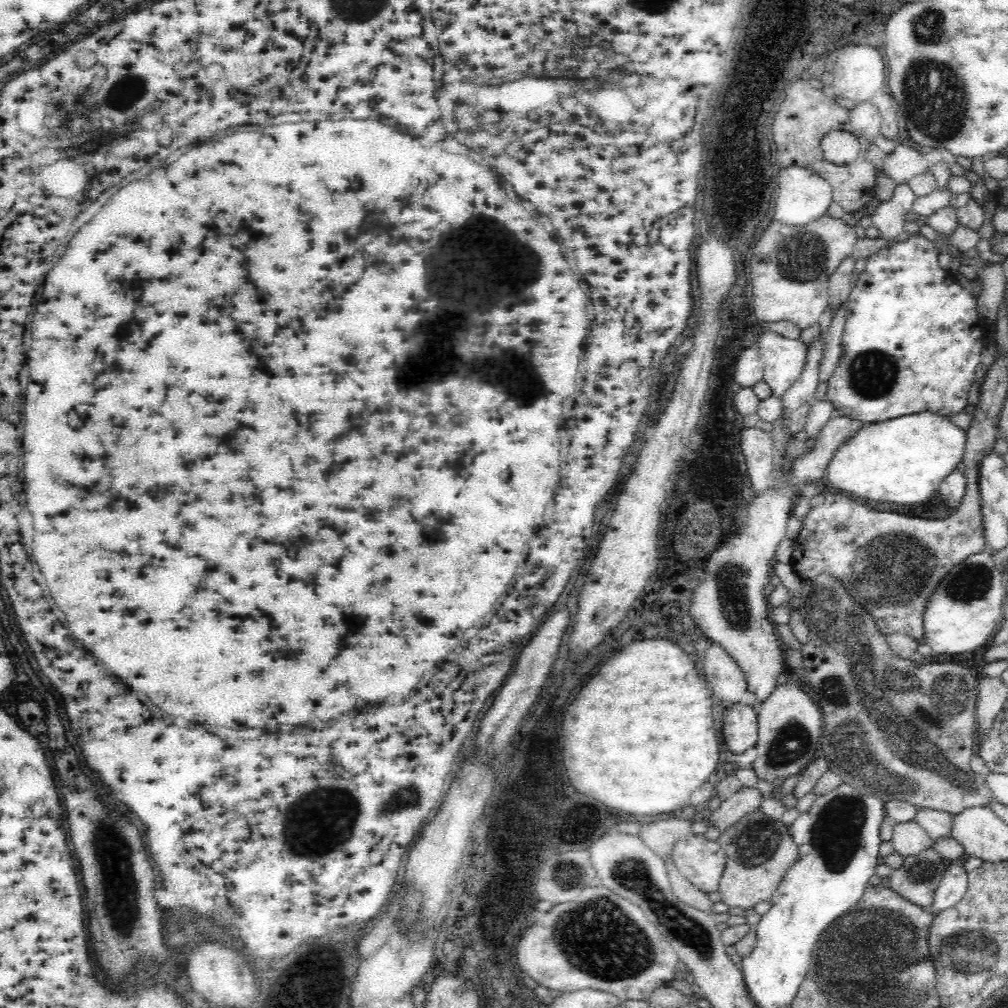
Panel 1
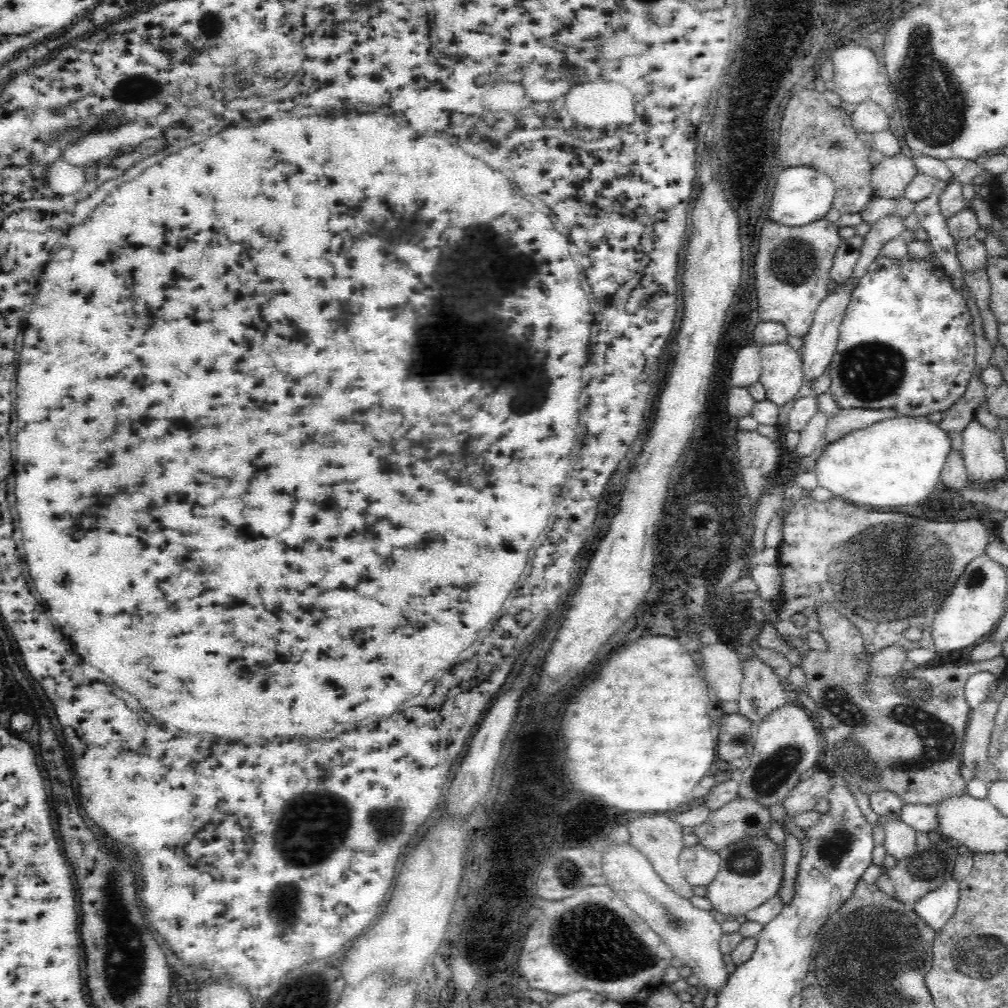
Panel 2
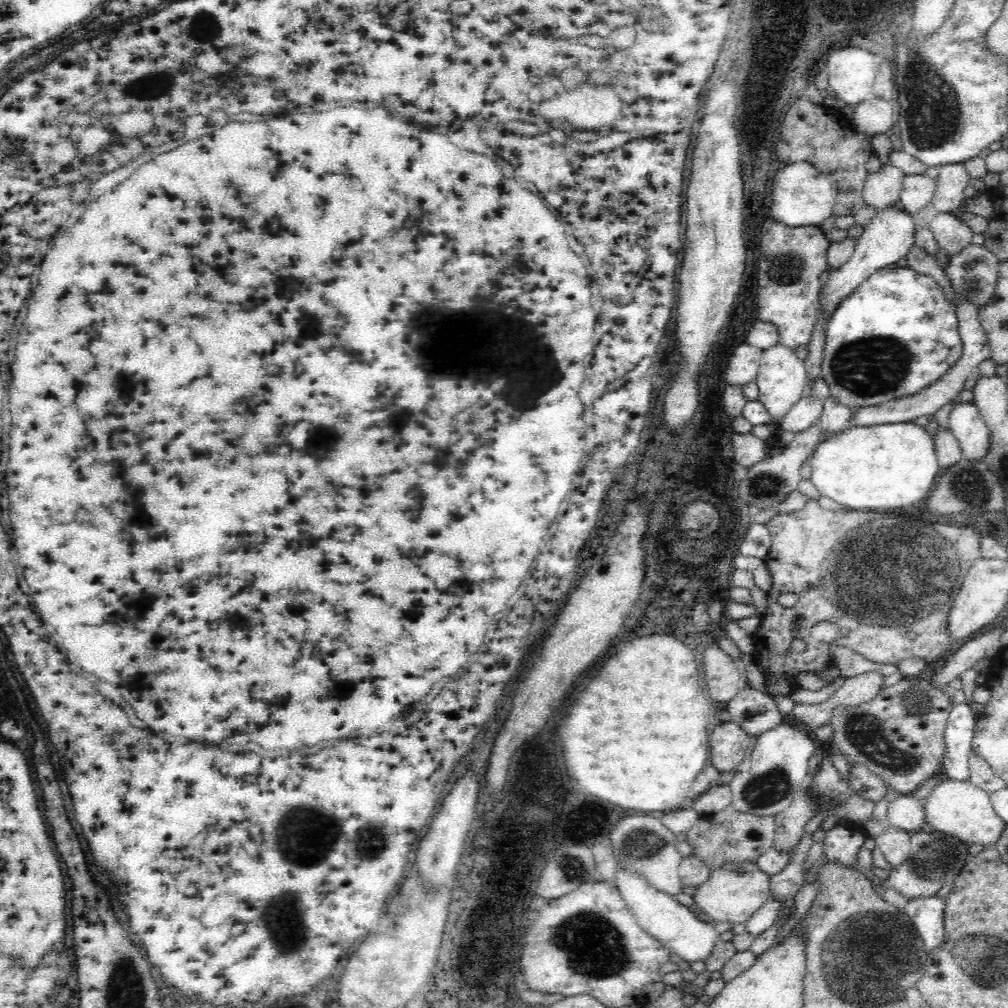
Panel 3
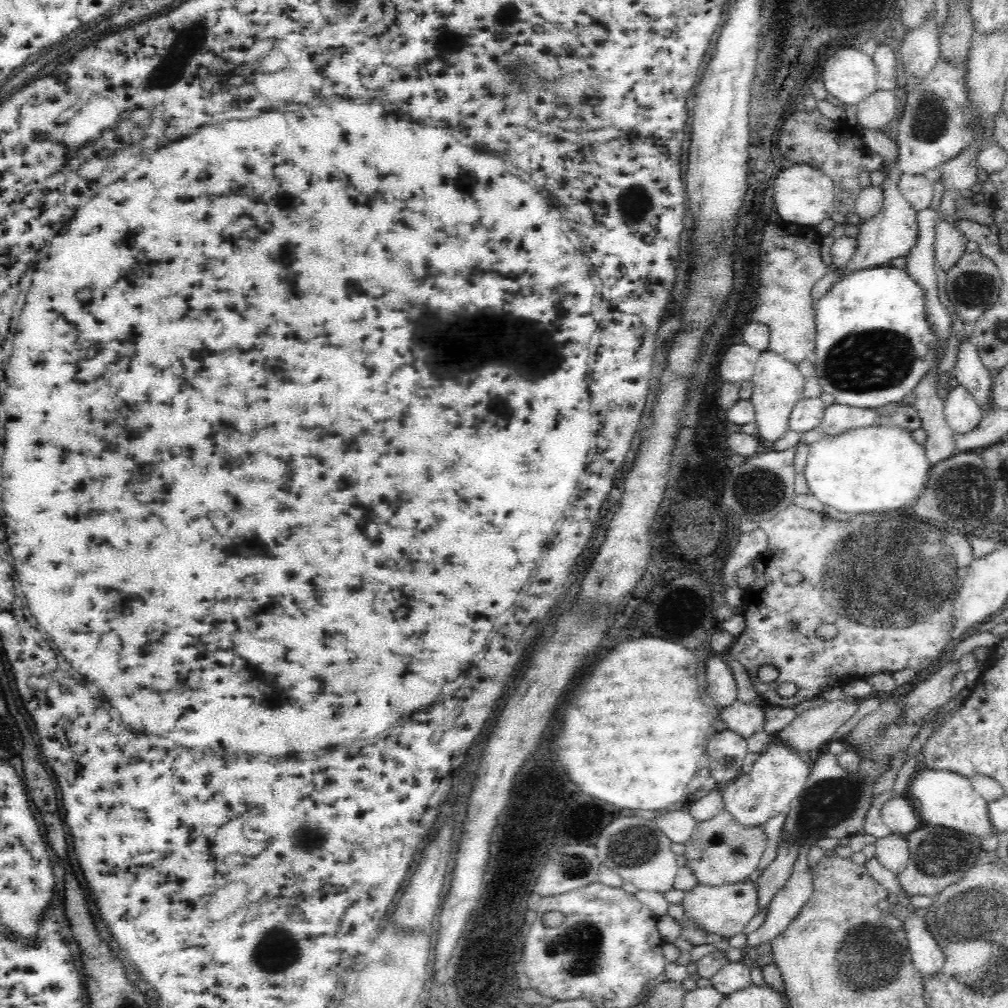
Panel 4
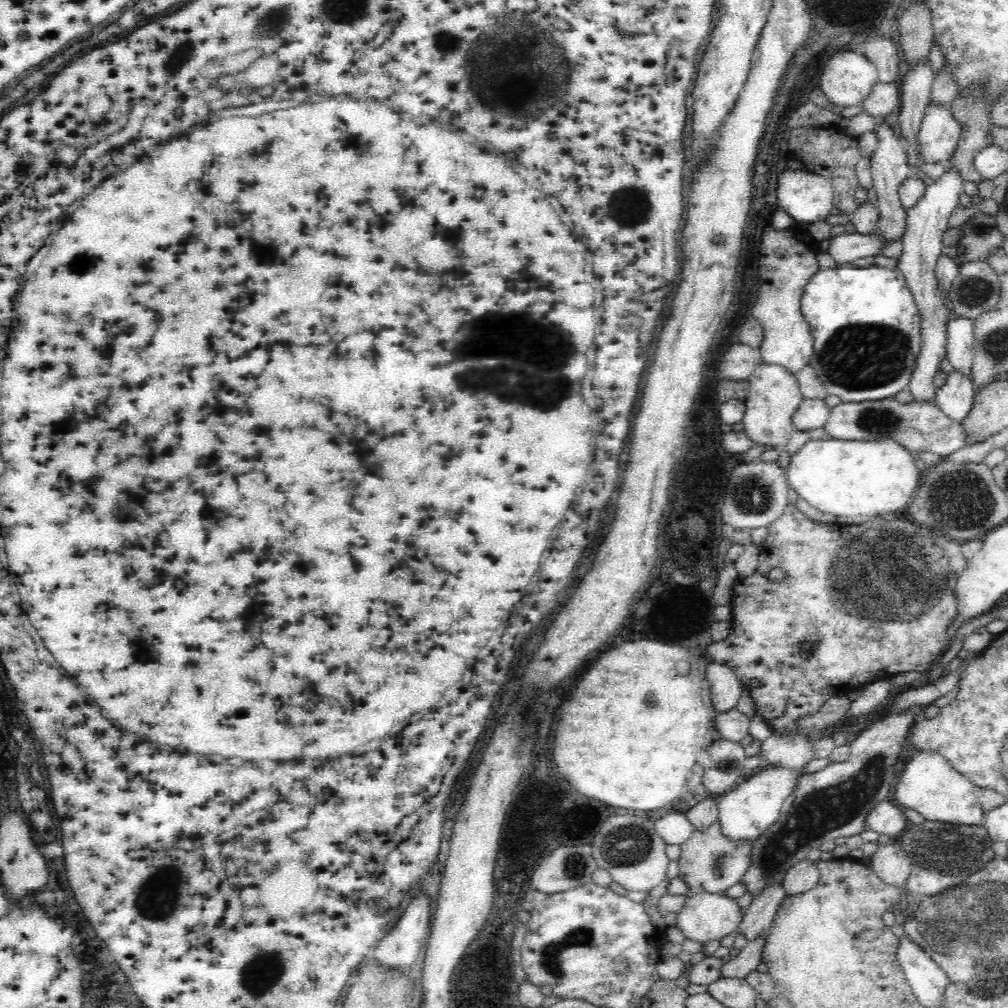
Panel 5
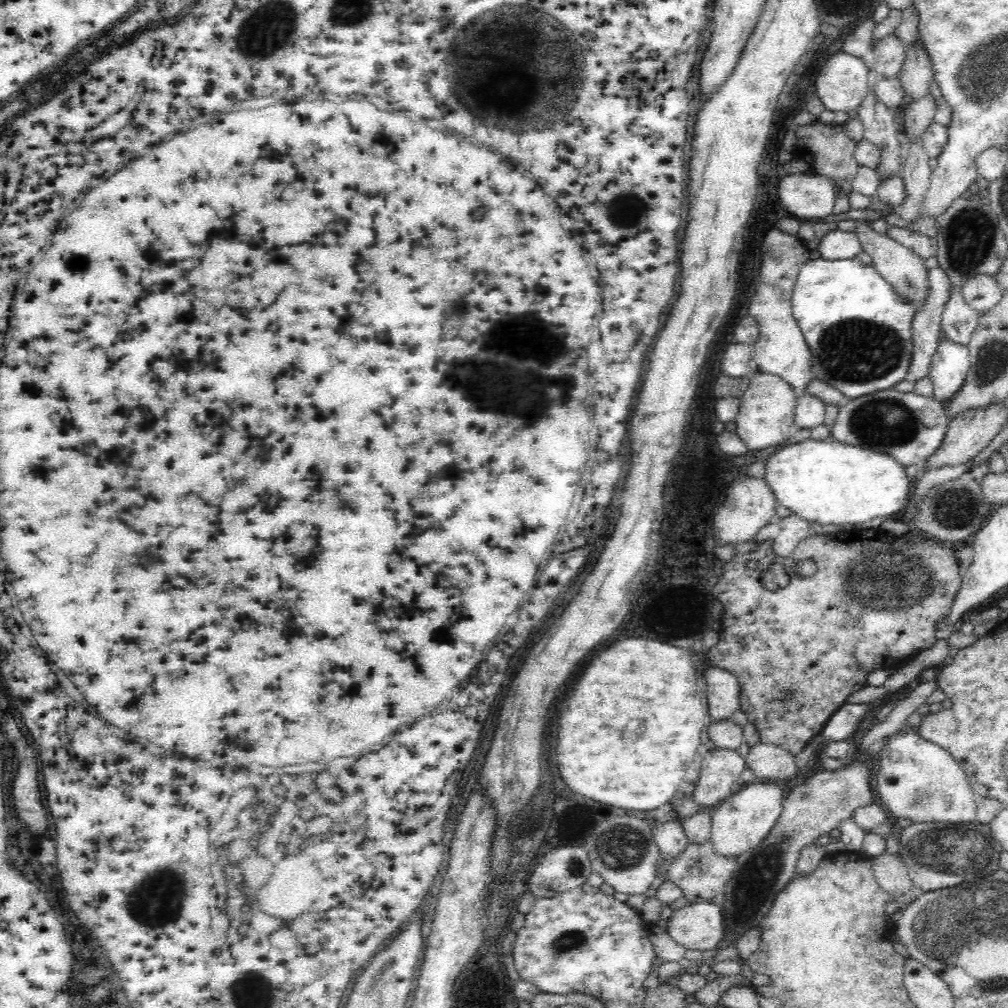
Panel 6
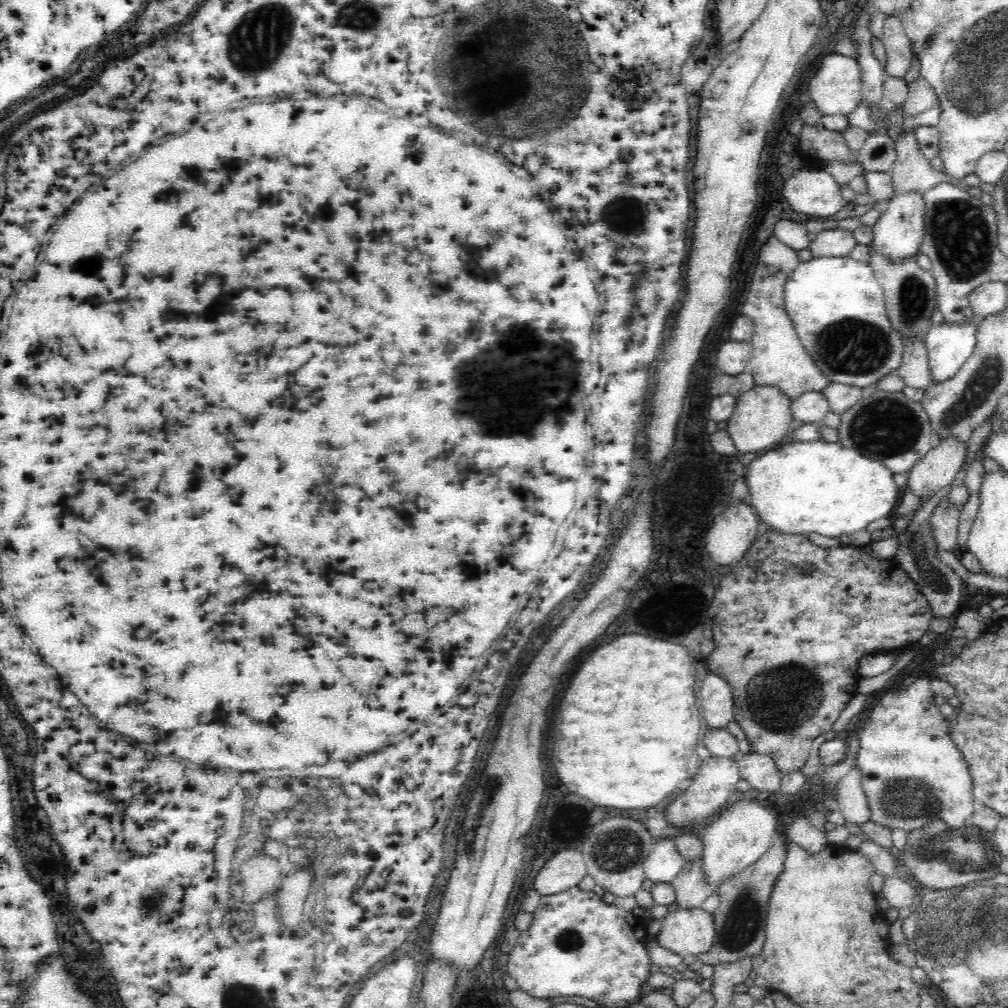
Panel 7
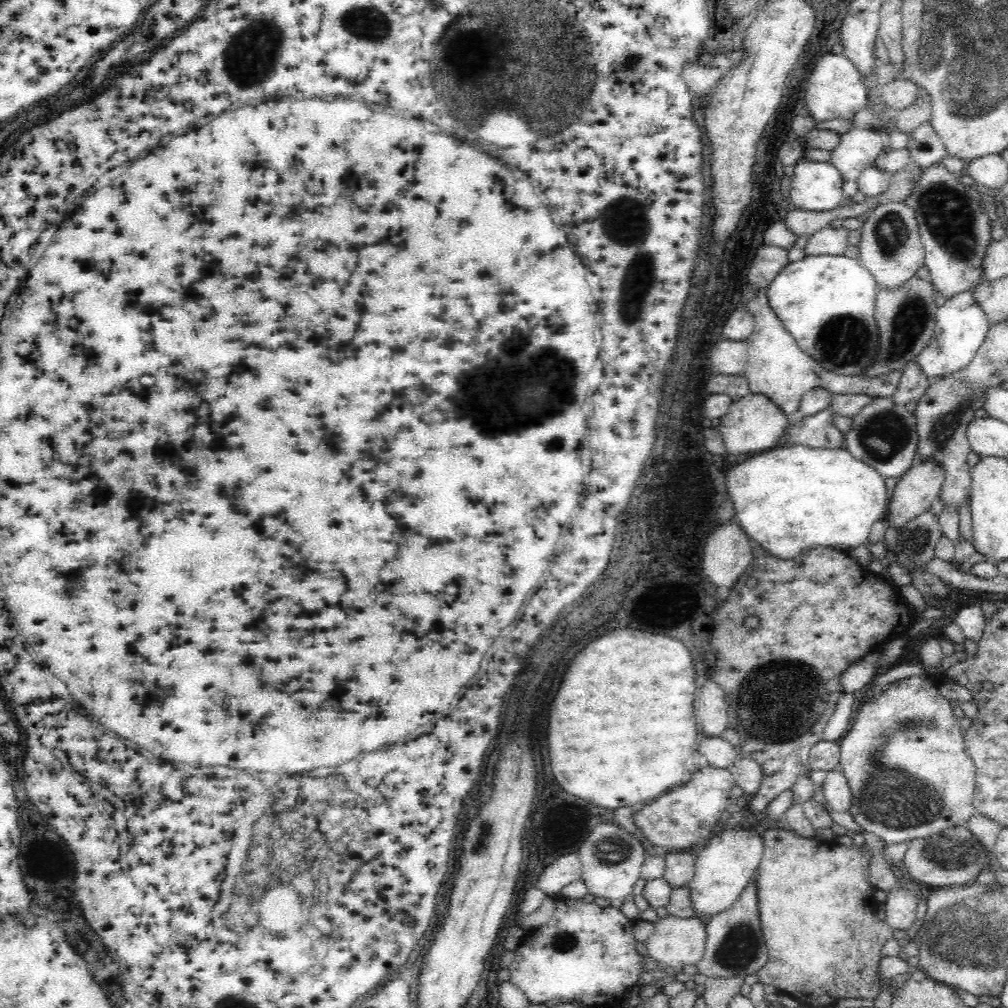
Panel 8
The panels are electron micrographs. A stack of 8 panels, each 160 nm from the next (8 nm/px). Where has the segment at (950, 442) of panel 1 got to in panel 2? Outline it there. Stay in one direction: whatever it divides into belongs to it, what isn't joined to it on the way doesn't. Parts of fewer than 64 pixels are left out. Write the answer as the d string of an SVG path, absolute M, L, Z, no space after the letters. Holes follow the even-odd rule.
M900 416L875 422L866 428L853 430L835 442L827 444L821 455L816 458L815 473L818 486L826 488L836 498L860 504L860 506L906 506L926 500L932 491L940 488L941 470L950 452L948 433L930 422L926 417Z

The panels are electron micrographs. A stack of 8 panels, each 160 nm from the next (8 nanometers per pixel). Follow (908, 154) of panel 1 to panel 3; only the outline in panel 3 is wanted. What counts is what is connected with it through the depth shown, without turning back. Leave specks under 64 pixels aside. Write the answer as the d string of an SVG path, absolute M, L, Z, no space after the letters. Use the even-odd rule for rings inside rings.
M886 164L880 172L868 174L861 193L865 205L876 208L877 211L894 205L899 201L904 175L898 168L889 164Z

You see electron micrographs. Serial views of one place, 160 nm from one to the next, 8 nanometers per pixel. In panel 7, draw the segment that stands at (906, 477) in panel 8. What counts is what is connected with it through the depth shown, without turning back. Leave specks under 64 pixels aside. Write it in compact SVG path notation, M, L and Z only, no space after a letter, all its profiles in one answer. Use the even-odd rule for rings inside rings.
M948 437L935 442L935 445L916 461L916 464L907 472L908 479L902 488L902 493L910 491L920 502L930 498L942 487L949 485L958 470L962 468L968 444Z

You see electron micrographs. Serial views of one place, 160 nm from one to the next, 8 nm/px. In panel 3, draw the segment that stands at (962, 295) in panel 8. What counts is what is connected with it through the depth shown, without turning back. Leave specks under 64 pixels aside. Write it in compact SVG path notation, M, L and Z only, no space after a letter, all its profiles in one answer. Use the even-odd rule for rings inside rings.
M960 402L948 415L948 429L961 446L964 458L980 460L990 446L988 425L973 402Z

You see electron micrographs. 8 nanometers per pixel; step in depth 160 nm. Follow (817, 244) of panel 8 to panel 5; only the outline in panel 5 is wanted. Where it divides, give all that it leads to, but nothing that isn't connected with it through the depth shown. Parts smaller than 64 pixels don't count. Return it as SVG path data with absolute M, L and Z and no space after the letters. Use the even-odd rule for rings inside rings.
M839 234L829 239L828 254L835 260L836 264L852 263L857 258L875 256L880 254L887 240L881 234Z

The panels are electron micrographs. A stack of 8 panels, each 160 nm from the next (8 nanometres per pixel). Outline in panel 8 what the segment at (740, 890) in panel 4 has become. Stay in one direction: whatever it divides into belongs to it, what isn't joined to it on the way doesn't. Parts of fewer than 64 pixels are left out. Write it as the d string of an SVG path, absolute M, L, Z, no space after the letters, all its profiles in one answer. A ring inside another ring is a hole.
M668 915L654 923L654 932L645 944L647 956L655 960L657 966L680 971L684 966L697 964L706 942L706 924L702 919Z

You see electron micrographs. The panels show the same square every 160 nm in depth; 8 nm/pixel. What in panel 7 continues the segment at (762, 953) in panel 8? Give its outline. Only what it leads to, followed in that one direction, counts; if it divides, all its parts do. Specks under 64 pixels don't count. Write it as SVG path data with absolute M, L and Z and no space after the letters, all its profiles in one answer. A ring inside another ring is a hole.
M786 828L778 833L773 845L753 865L747 866L739 875L728 879L717 888L719 905L712 914L715 937L712 946L697 956L697 960L708 966L717 964L732 964L742 958L752 957L758 959L766 940L766 918L770 896L774 887L776 876L784 868L786 847L781 836L786 838Z

